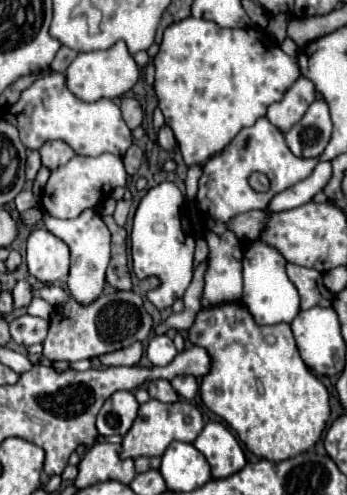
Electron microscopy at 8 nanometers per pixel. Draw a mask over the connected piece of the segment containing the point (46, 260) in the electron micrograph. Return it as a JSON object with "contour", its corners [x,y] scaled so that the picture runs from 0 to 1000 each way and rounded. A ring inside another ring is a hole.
{"contour":[[[98,463],[81,479],[75,531],[86,556],[110,568],[167,568],[196,556],[202,503],[138,463]]]}

